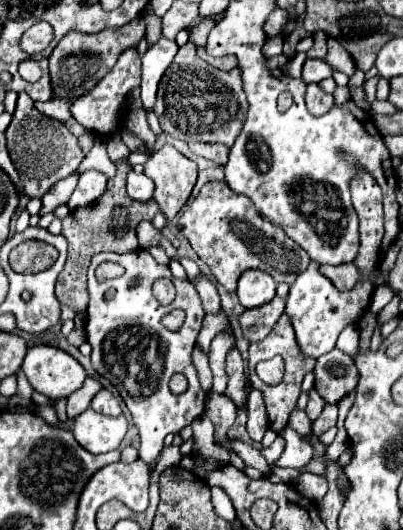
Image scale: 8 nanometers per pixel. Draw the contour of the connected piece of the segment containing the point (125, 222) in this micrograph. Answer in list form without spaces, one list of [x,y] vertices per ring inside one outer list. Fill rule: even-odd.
[[[121,158],[115,162],[117,174],[115,178],[111,178],[107,182],[107,190],[101,194],[99,202],[93,202],[91,206],[81,206],[79,210],[71,210],[65,218],[63,218],[63,230],[61,234],[67,238],[69,242],[69,256],[65,262],[63,272],[57,278],[57,288],[55,294],[59,298],[61,304],[73,308],[75,312],[85,312],[87,302],[89,302],[89,294],[87,294],[87,266],[93,258],[93,254],[97,252],[131,252],[137,250],[137,238],[135,238],[135,228],[141,220],[151,220],[157,212],[159,206],[155,200],[147,200],[147,202],[137,202],[133,200],[127,190],[125,190],[125,180],[131,168],[127,158]]]

